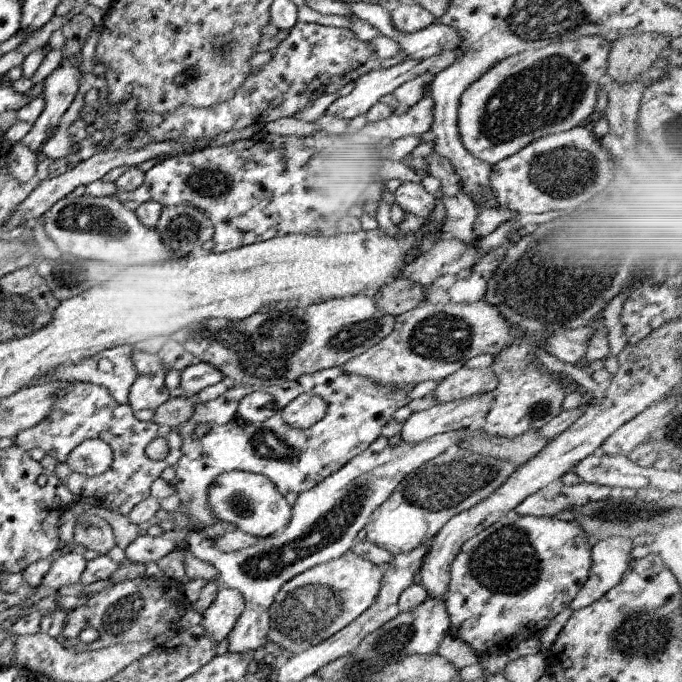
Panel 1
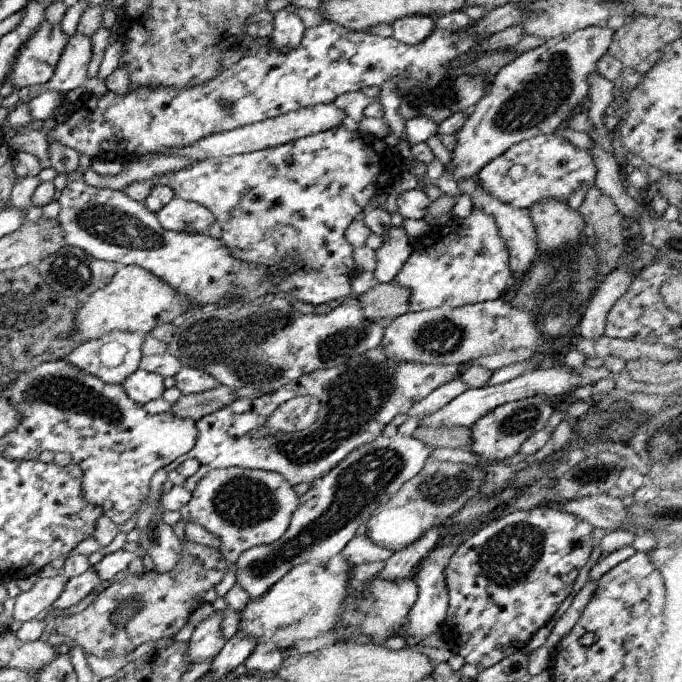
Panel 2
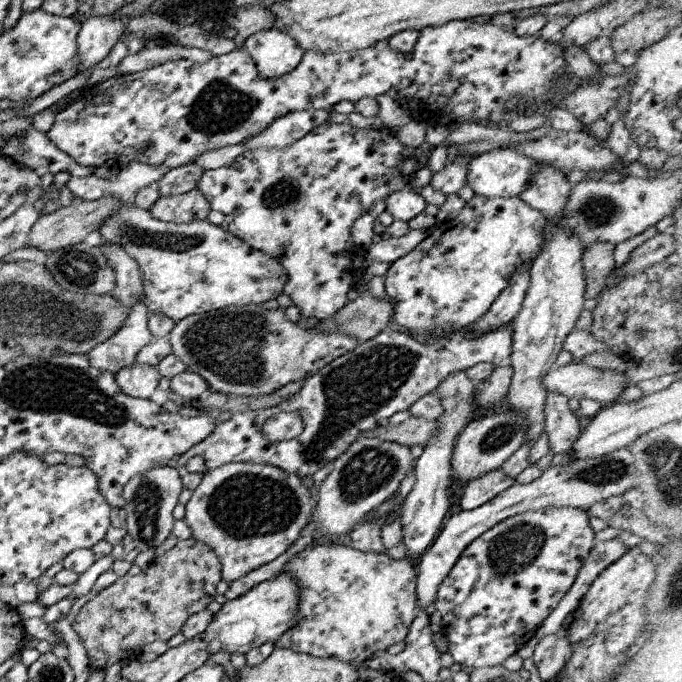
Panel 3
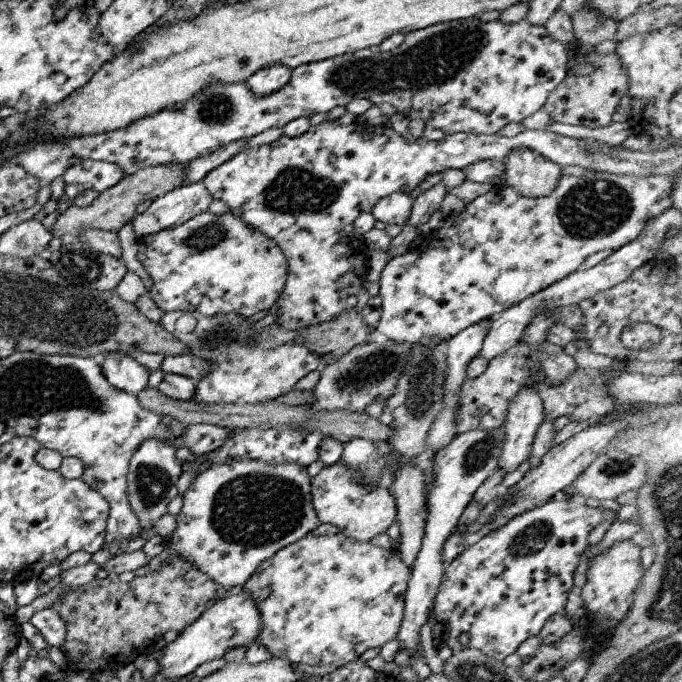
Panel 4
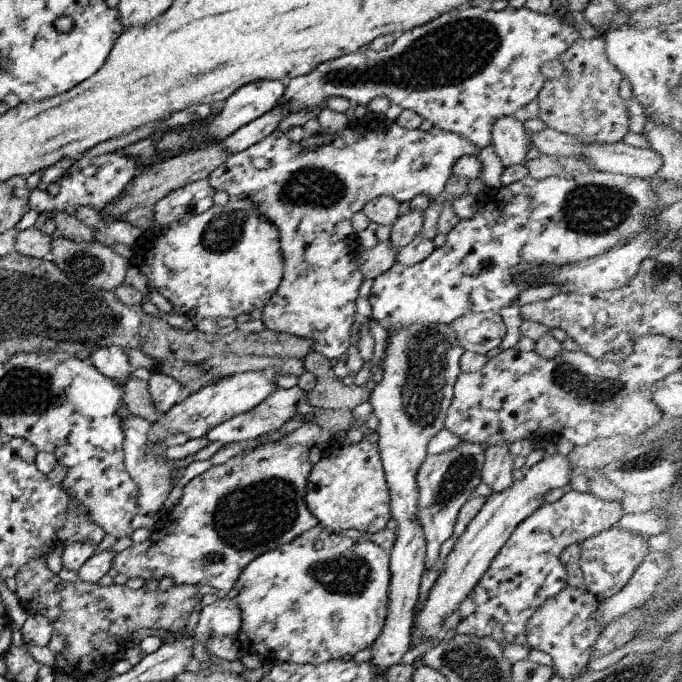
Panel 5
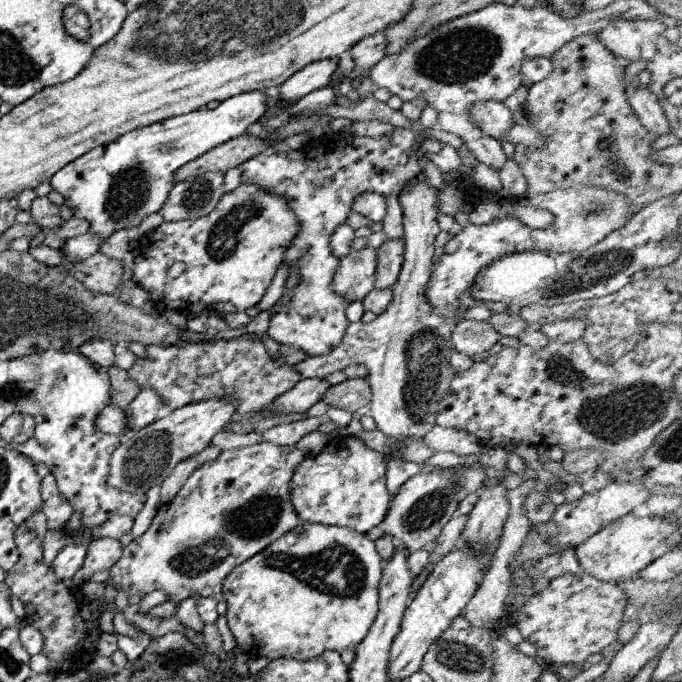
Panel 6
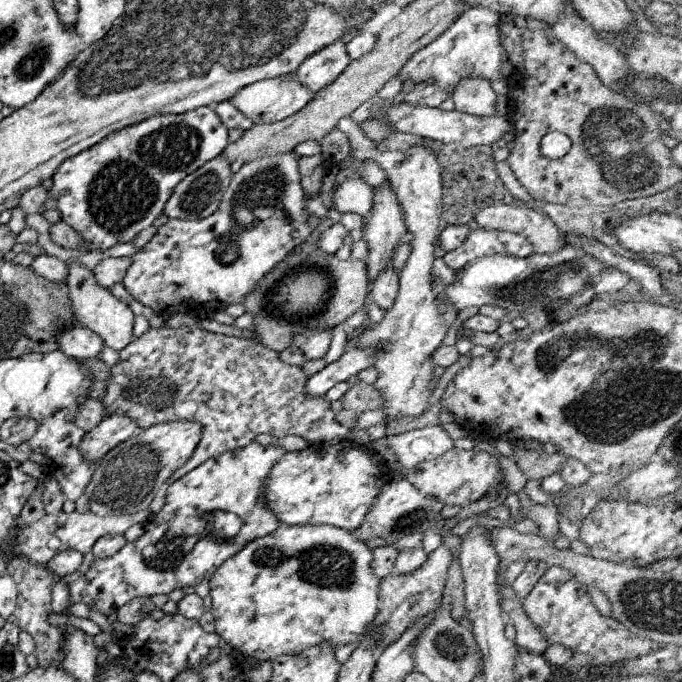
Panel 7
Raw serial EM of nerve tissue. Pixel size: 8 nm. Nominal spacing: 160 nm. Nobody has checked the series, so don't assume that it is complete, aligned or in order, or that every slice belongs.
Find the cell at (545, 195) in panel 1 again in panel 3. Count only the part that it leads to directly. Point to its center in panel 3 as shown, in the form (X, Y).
(499, 173)

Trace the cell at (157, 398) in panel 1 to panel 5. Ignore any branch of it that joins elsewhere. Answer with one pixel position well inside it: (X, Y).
(112, 362)

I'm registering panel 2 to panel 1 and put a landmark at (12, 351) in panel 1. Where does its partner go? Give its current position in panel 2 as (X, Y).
(12, 351)

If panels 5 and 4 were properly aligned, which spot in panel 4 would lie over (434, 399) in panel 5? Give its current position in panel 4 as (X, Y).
(434, 399)

